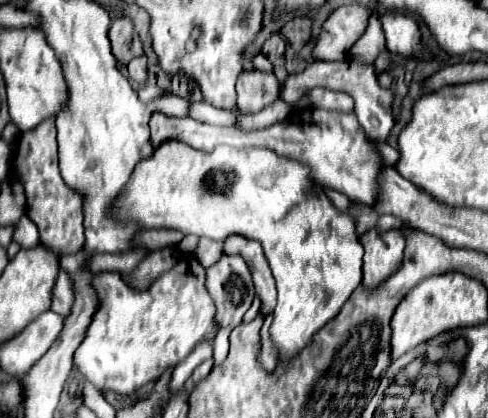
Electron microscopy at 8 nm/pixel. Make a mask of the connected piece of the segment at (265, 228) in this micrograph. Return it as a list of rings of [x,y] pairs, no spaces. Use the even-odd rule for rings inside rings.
[[[164,141],[152,151],[152,155],[136,163],[128,185],[116,201],[112,201],[110,215],[116,221],[128,221],[144,229],[176,229],[184,235],[192,233],[214,241],[224,241],[228,235],[238,233],[260,241],[276,279],[277,303],[269,331],[278,350],[277,361],[292,359],[308,345],[314,333],[336,317],[340,305],[344,305],[362,281],[364,249],[358,241],[352,217],[336,211],[320,185],[316,189],[316,185],[308,179],[308,167],[278,157],[270,149],[238,151],[228,145],[220,145],[212,153],[206,153],[192,149],[182,141]],[[294,313],[312,315],[306,317],[308,323],[304,325],[302,317],[296,317]]]

